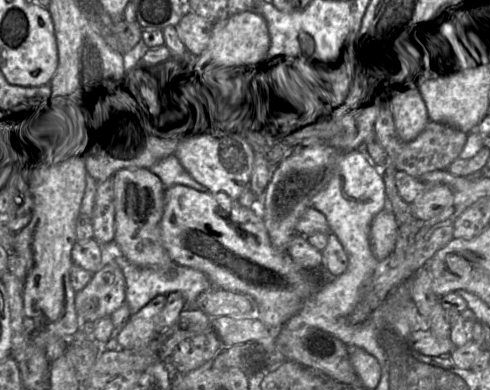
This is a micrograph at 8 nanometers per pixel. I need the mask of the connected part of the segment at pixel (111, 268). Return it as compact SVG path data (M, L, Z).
M106 261L84 289L76 292L75 309L82 325L111 316L125 303L126 282L115 261Z

